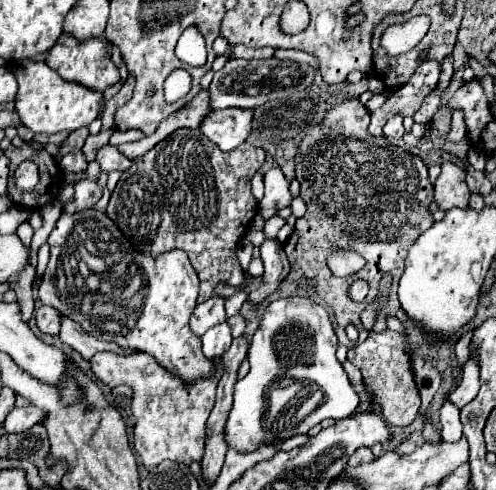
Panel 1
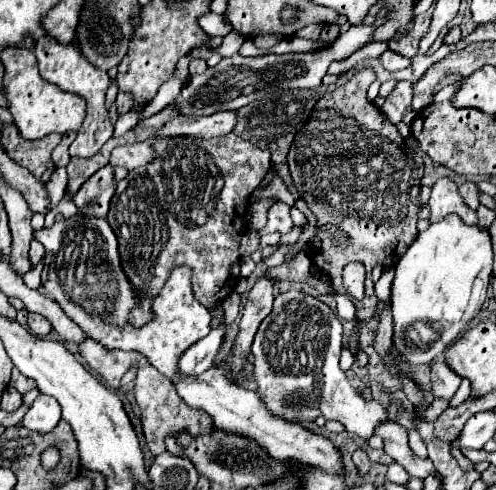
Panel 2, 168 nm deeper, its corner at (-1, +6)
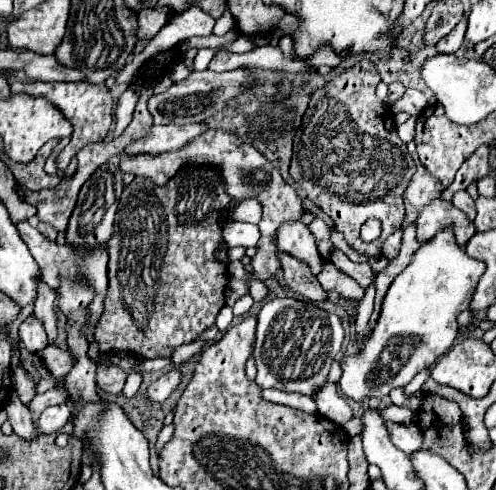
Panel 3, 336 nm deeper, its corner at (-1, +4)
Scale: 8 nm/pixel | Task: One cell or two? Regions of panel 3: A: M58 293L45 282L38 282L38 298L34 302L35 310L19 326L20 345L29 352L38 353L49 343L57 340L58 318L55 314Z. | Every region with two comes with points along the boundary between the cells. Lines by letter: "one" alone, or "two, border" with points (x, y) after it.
A: two, border (32, 316), (42, 323), (44, 332), (50, 342)

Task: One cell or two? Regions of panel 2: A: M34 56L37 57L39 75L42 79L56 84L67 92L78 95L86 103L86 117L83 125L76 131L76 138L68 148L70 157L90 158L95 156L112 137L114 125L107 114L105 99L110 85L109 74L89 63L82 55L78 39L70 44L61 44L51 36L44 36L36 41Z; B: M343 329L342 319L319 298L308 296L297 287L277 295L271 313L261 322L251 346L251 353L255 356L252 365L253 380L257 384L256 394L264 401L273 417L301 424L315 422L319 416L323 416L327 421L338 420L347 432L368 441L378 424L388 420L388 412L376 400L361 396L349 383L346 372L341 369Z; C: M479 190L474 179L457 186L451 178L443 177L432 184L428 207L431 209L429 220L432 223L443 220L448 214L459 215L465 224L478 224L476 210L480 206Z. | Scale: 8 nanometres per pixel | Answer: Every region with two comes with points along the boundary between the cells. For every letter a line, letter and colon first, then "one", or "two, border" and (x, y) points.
A: one
B: one
C: two, border (459, 186), (458, 193), (475, 211)

